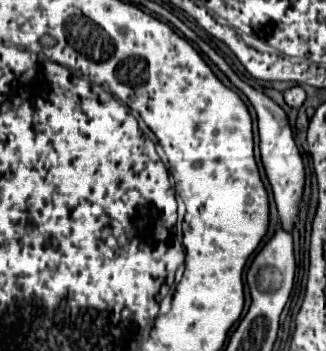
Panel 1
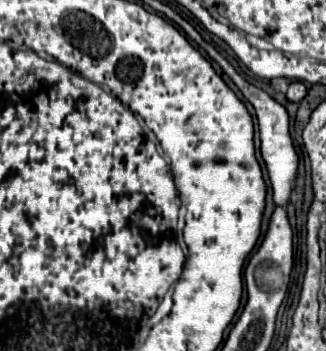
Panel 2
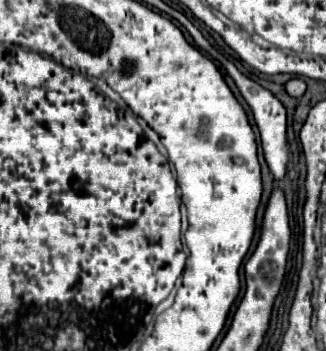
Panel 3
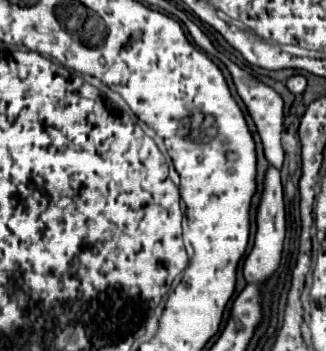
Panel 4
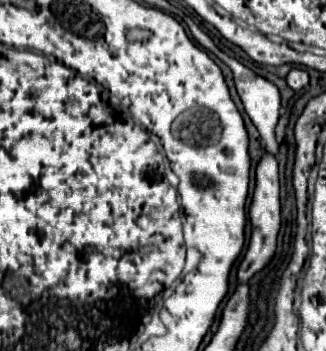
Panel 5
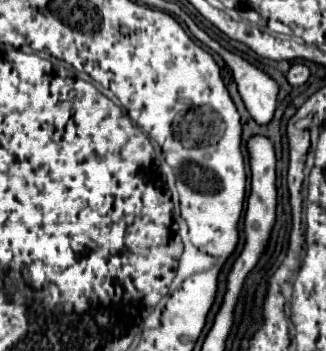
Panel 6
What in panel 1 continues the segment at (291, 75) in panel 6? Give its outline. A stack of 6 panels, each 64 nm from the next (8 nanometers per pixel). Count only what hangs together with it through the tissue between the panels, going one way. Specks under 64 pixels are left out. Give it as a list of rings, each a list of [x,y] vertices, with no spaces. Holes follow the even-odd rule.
[[[292,86],[292,88],[288,88],[288,90],[284,92],[284,100],[286,100],[286,104],[292,106],[292,108],[300,108],[302,102],[304,102],[304,98],[306,98],[306,92],[304,92],[302,86]]]

